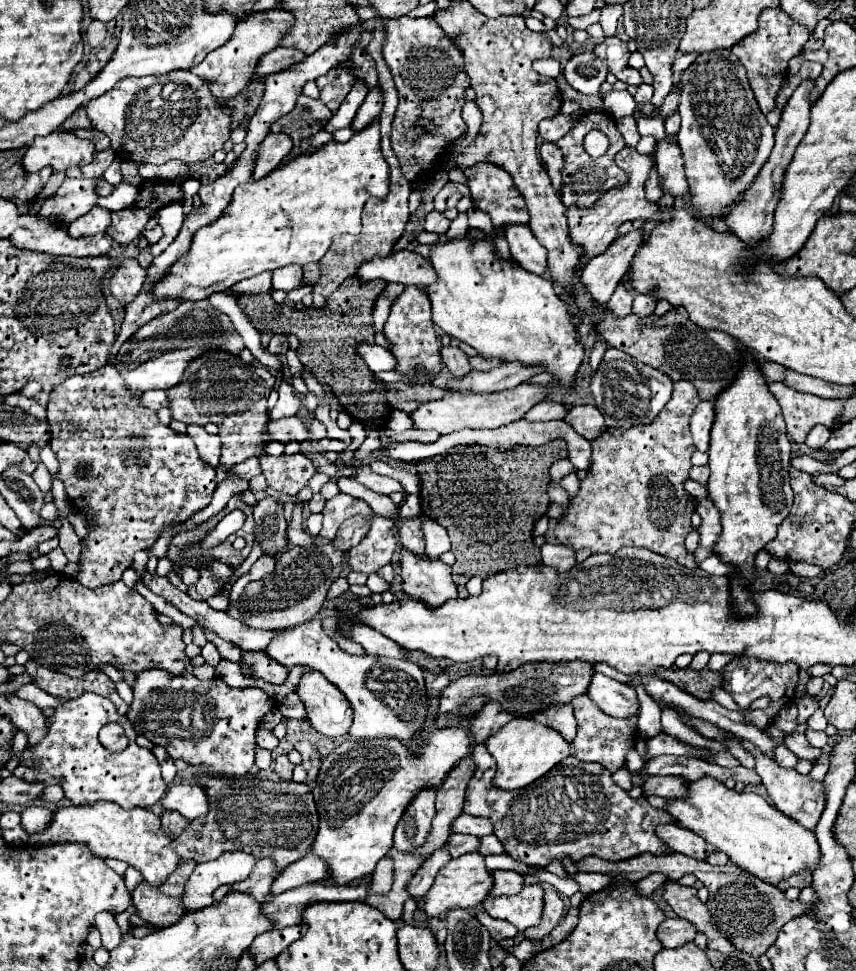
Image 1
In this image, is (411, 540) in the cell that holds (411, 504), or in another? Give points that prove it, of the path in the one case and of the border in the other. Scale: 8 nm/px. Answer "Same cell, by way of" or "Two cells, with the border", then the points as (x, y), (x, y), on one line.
Two cells, with the border (396, 518), (412, 519), (413, 517), (418, 517), (419, 515), (421, 515)

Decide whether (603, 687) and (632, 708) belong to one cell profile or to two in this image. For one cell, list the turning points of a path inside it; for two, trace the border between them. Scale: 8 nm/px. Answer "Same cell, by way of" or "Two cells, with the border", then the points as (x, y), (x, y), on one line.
Same cell, by way of (628, 704)

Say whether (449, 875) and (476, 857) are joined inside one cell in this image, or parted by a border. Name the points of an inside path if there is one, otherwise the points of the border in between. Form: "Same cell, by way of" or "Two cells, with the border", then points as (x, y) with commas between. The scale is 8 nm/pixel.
Same cell, by way of (455, 874)

